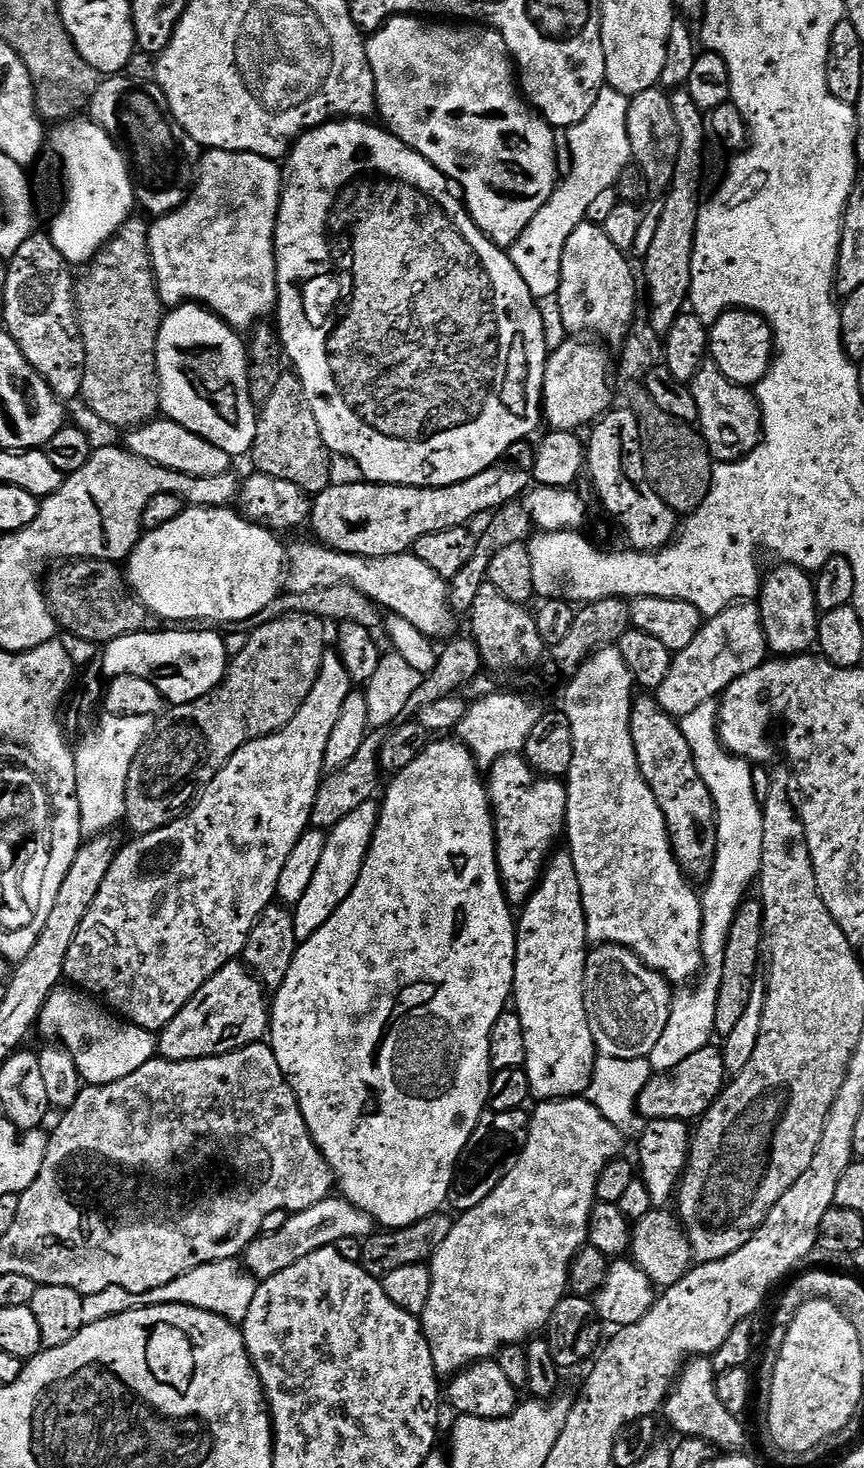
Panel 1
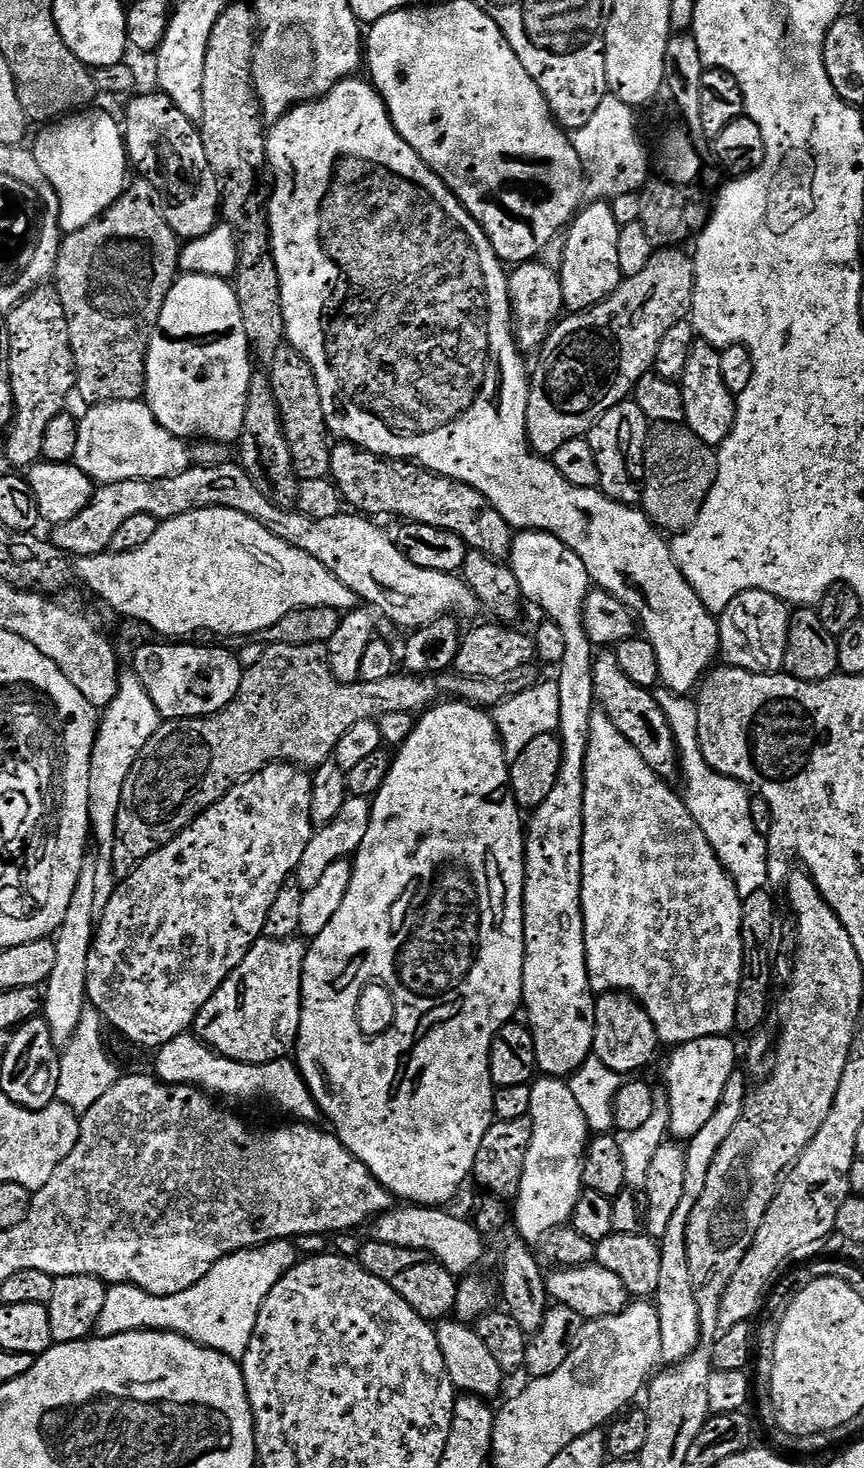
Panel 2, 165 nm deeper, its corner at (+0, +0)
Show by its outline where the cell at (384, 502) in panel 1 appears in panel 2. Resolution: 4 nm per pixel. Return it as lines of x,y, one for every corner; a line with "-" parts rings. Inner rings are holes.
674,246
657,249
644,270
636,276
624,278
619,287
602,303
583,312
571,313
567,315
568,318
563,317
554,326
542,346
542,352
548,355
546,358
548,376
556,384
547,386
544,394
546,400
538,404
538,417
536,414
530,414
527,418
528,441
533,453
550,458
568,441
585,437
599,417
627,399
642,375
655,367
658,346
661,345
667,331
678,321
687,319
692,311
693,291
696,288
696,264
695,259
682,250
-
586,332
608,332
608,344
612,344
612,352
616,352
616,356
612,356
612,372
616,372
616,380
612,380
612,392
608,392
608,400
604,400
600,408
592,408
592,412
586,410
586,400
600,400
602,386
600,386
600,376
586,366
586,354
584,354
588,344
584,338

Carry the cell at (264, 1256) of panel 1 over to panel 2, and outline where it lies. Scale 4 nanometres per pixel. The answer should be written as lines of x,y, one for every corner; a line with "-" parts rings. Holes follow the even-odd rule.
399,1206
384,1210
372,1224
371,1239
378,1242
390,1242
390,1246
417,1248
427,1252
433,1261
439,1262
458,1278
469,1275
480,1262
484,1254
482,1235
475,1223
463,1220
460,1216
451,1216
448,1210
440,1206

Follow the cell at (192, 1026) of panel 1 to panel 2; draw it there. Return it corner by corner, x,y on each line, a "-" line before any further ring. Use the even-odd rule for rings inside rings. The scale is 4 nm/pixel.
300,938
254,941
246,958
229,972
210,1002
206,1002
196,1015
195,1035
212,1051
243,1064
268,1064
271,1060
287,1057
300,1029
300,979
307,953
305,941

